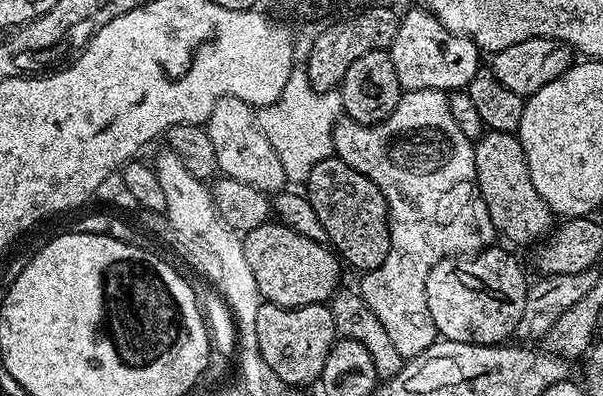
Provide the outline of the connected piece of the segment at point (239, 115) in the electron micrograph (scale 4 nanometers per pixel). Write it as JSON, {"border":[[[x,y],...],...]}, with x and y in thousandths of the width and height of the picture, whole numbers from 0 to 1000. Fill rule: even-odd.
{"border":[[[383,242],[365,247],[338,321],[345,348],[352,348],[362,432],[370,447],[410,462],[443,490],[459,490],[476,472],[471,419],[458,379],[451,379],[451,359],[444,359],[444,348],[434,336],[423,275],[411,258]]]}

